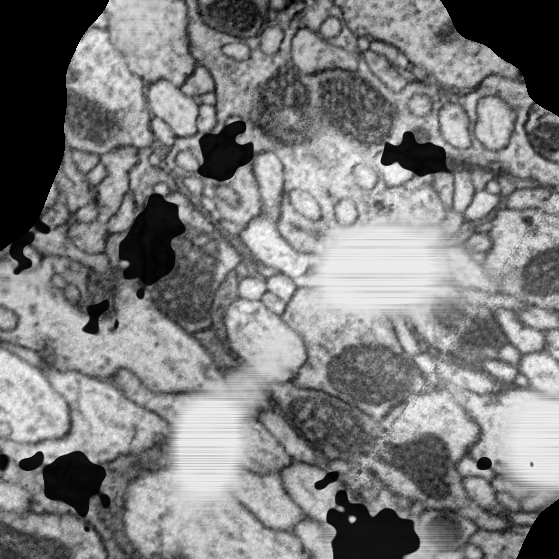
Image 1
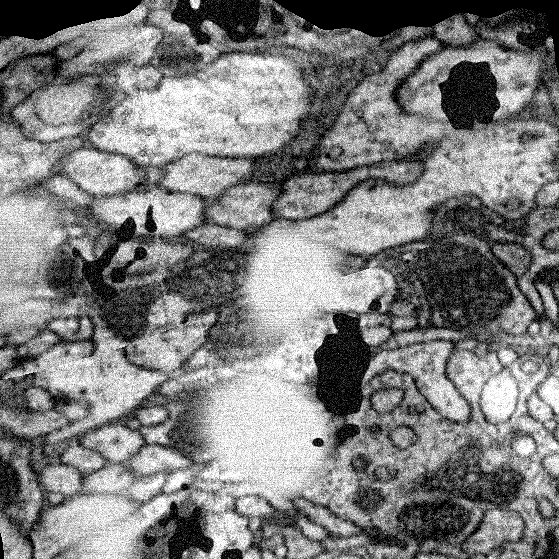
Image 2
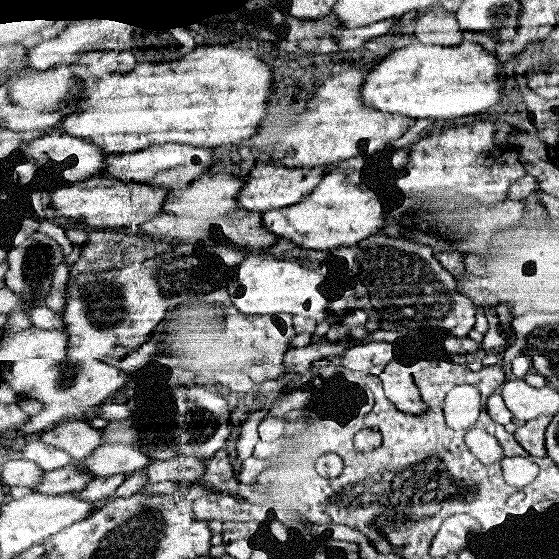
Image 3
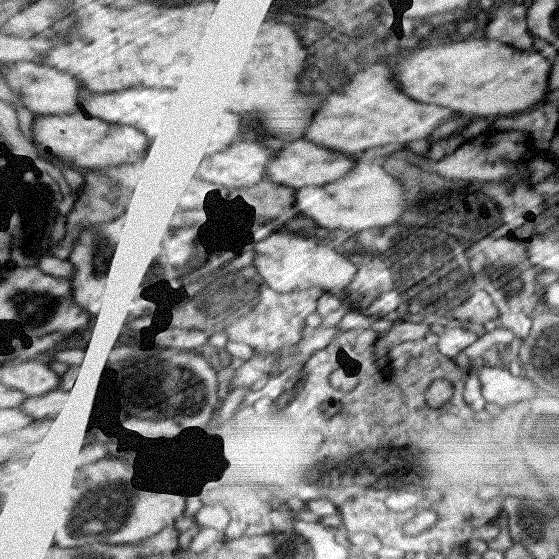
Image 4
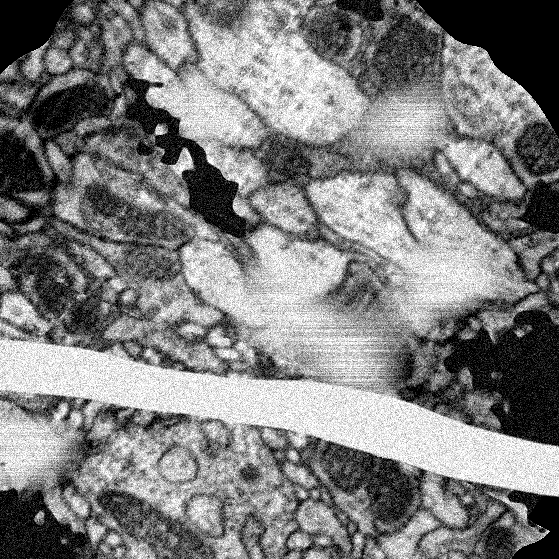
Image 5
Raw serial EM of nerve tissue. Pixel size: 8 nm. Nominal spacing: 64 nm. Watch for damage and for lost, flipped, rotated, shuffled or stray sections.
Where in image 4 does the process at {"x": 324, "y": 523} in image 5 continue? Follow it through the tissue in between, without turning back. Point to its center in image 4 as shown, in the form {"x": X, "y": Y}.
{"x": 453, "y": 340}

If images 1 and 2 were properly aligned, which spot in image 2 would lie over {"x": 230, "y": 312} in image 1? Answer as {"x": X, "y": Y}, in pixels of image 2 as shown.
{"x": 398, "y": 282}

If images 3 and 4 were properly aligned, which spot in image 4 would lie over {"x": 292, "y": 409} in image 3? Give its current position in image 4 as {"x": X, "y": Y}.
{"x": 285, "y": 383}

